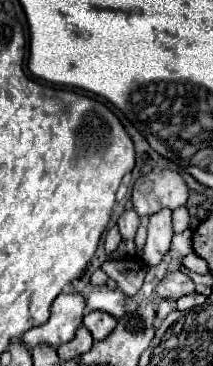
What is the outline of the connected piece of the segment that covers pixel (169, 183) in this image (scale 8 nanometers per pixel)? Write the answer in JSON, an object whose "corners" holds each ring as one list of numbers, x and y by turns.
{"corners":[[153,170,147,176,141,176,133,184,133,210,139,214,139,218,151,216,163,208,175,210,179,206,185,206,189,198,189,190,183,182,183,178,173,170]]}

